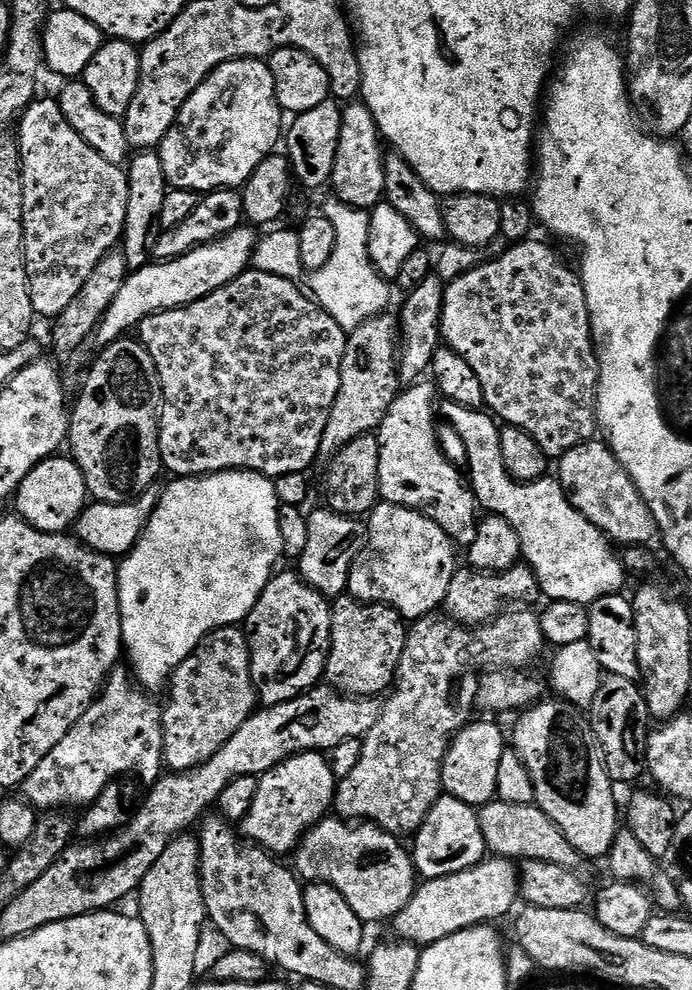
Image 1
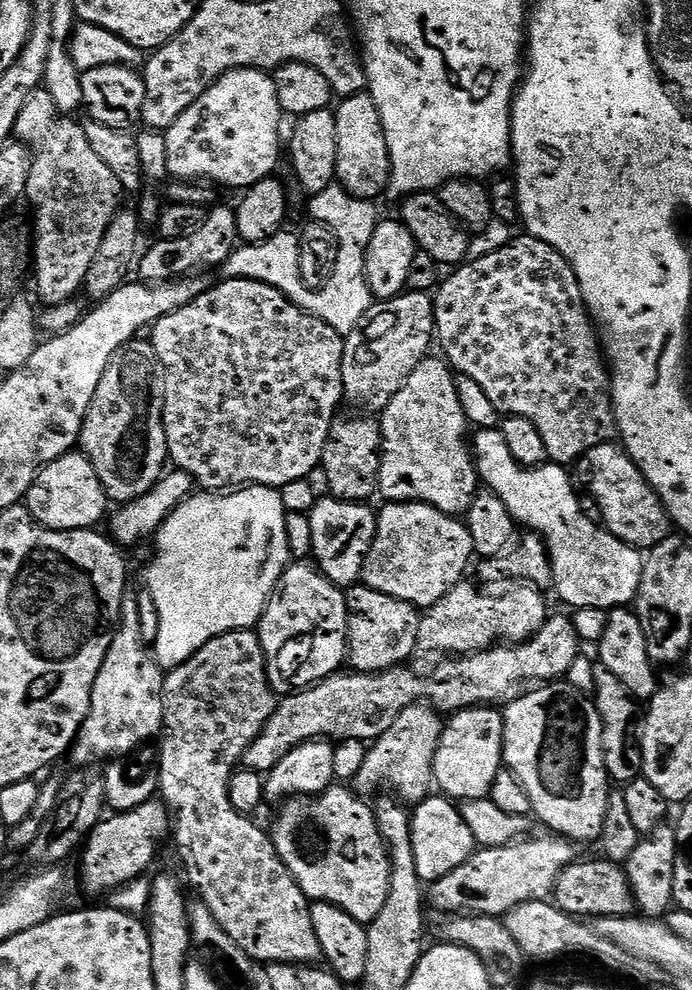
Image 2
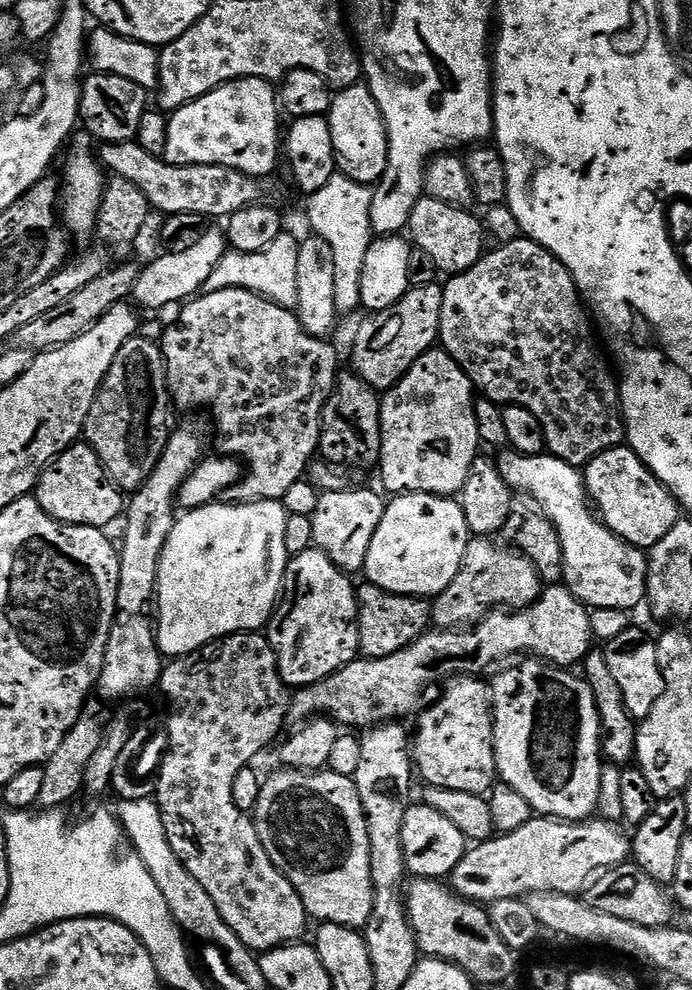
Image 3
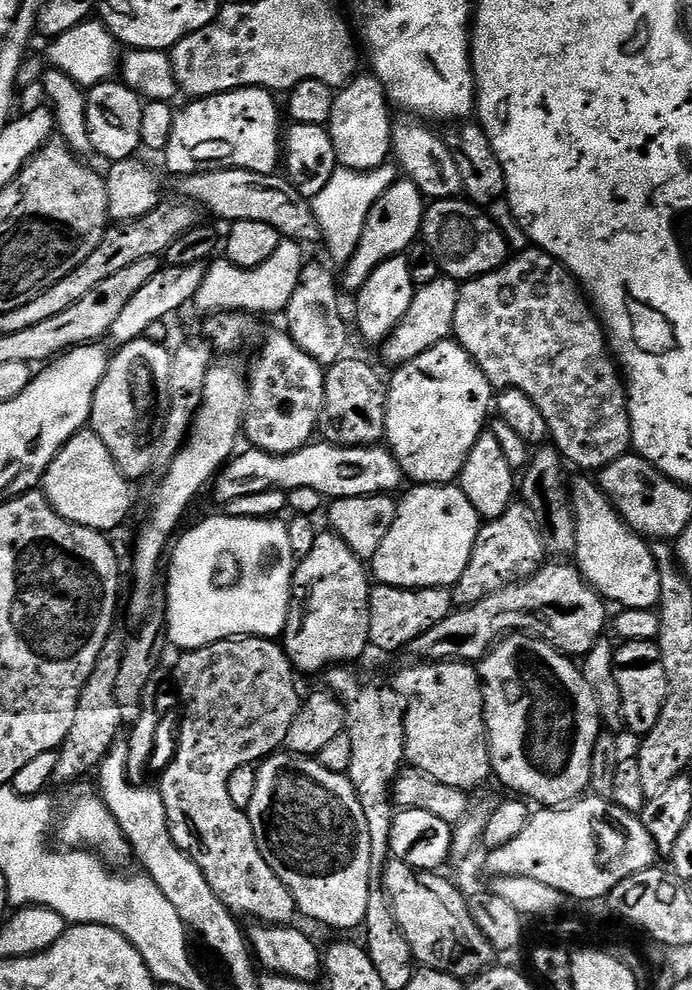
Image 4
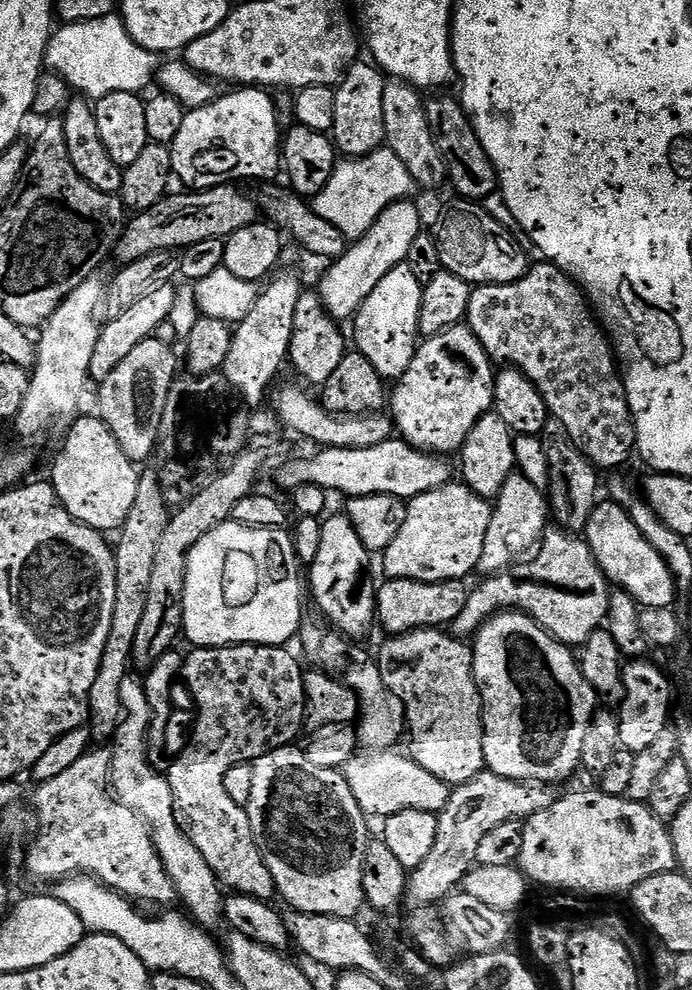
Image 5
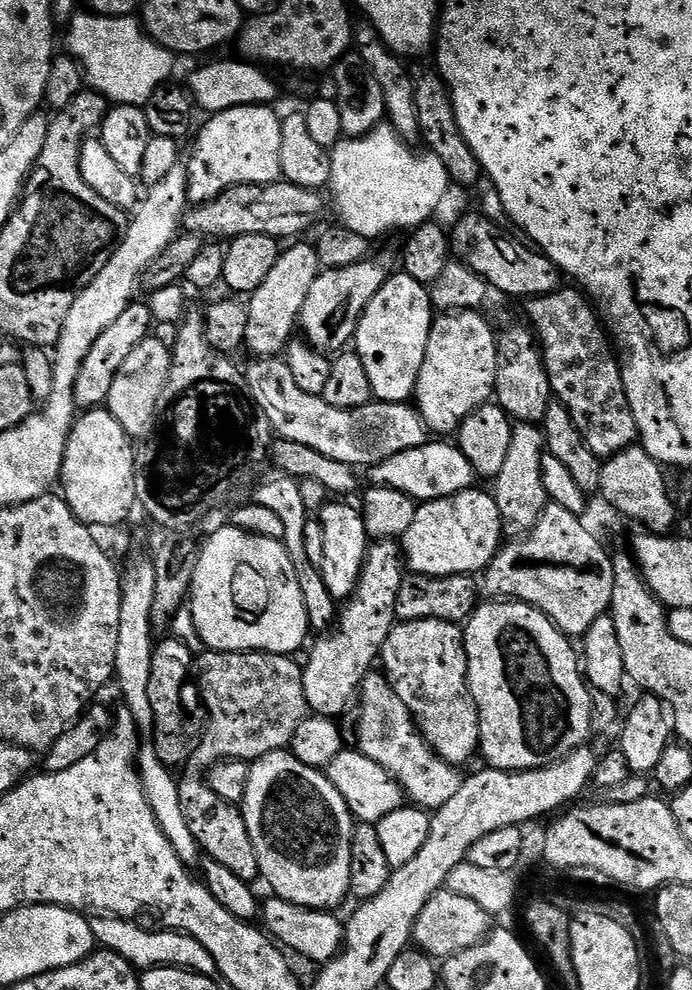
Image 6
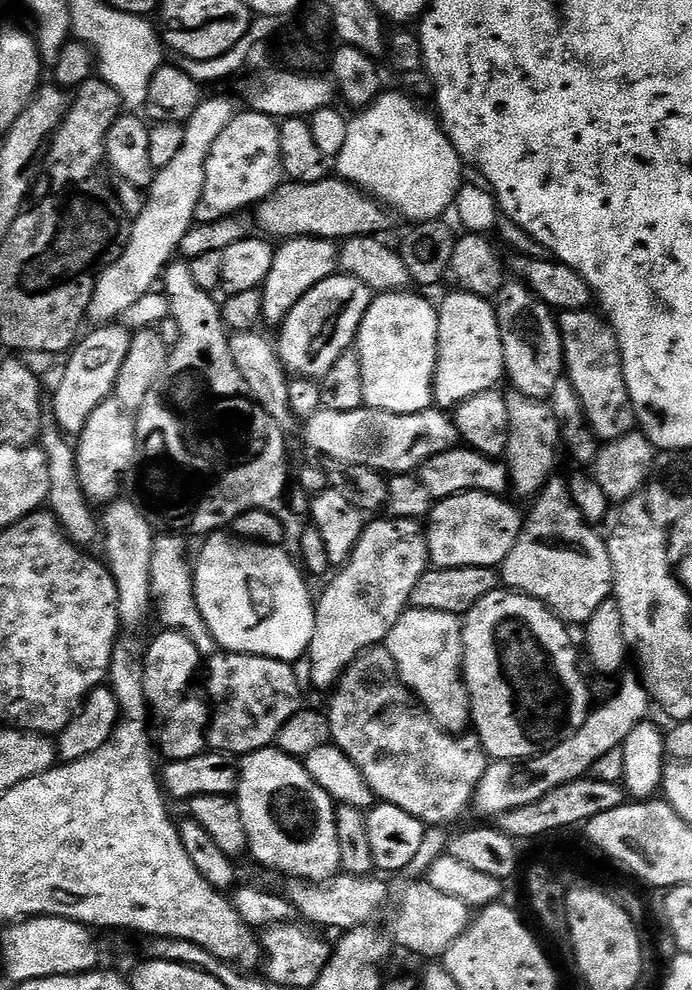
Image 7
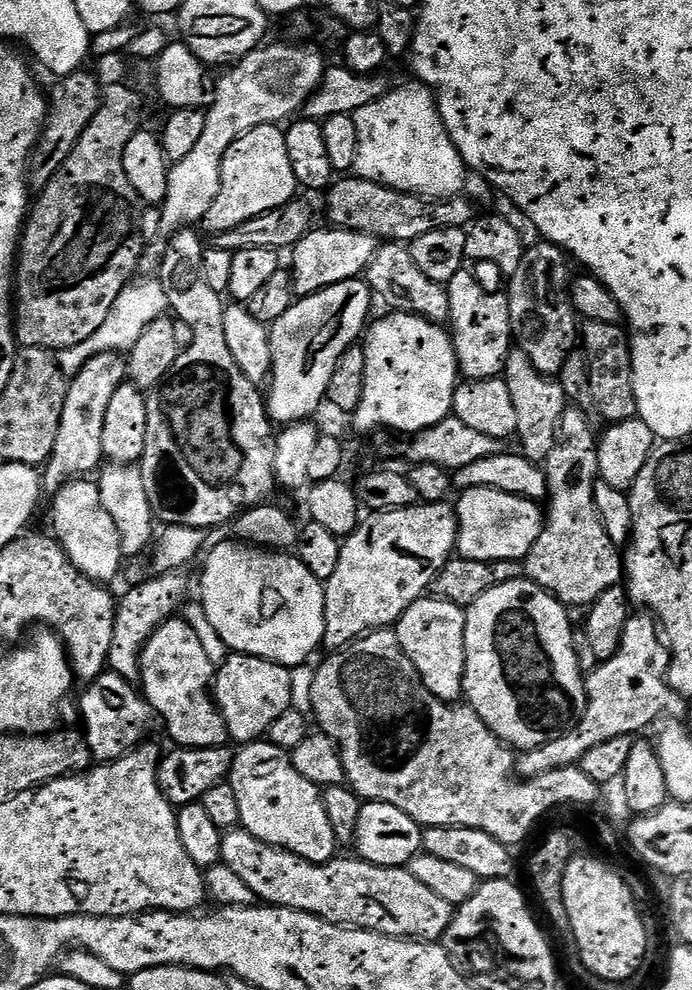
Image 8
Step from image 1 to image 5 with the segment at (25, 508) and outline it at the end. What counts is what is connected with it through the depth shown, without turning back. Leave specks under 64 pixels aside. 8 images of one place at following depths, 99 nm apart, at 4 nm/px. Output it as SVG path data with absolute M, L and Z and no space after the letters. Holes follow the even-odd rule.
M99 415L82 416L71 421L72 429L52 464L50 483L64 509L79 524L85 524L101 534L115 533L126 522L137 497L141 473L134 461L122 454L118 438L110 434Z

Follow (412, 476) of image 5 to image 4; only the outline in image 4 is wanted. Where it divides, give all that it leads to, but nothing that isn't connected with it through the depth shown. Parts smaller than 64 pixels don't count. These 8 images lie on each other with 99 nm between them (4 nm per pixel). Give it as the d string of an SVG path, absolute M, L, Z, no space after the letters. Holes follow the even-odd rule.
M313 442L289 456L275 456L273 452L263 452L261 448L254 447L249 447L247 451L233 455L217 473L215 482L211 485L210 492L212 491L213 498L220 506L254 494L273 490L289 493L296 488L318 490L318 494L332 500L378 496L395 493L395 488L399 486L400 480L402 481L398 462L384 446L343 448L337 444Z

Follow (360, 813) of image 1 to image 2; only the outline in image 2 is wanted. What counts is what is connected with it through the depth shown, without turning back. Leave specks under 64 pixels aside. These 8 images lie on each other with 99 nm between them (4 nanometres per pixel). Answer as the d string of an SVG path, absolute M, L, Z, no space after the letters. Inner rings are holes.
M465 578L460 583L455 584L434 606L423 609L420 625L418 626L418 638L416 639L417 649L425 648L428 652L444 652L440 654L471 654L474 652L485 652L493 647L497 642L509 644L523 644L531 636L537 636L542 630L542 626L548 621L550 609L546 601L545 593L540 592L531 584L524 582L519 586L512 586L509 592L504 592L501 596L491 596L488 592L483 592L476 584L471 584L471 579ZM417 702L402 710L402 714L398 714L398 719L394 721L394 726L390 726L386 734L371 741L366 762L362 762L362 770L358 770L354 781L355 791L361 797L368 798L371 792L379 793L384 790L379 788L389 784L393 788L391 791L405 805L415 806L428 799L434 788L434 754L438 750L444 726L441 713L427 703Z

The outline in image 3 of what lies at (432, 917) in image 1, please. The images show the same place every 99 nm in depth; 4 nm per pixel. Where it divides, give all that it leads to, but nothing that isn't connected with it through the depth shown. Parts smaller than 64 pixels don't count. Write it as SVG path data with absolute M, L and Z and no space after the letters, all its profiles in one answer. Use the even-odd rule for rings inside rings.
M533 818L530 822L526 822L526 826L518 826L518 830L493 835L491 840L482 840L475 846L469 847L467 851L465 851L462 862L458 862L458 866L454 866L454 870L450 877L450 887L452 891L463 896L464 899L479 902L484 906L493 904L494 901L501 900L502 898L527 898L531 896L533 892L561 892L562 894L576 894L593 879L594 874L599 874L609 868L617 868L620 864L625 863L625 861L629 859L630 840L626 835L626 832L624 836L623 830L625 831L619 823L612 823L599 818L589 818L587 820L577 820L575 822L554 820L551 818Z

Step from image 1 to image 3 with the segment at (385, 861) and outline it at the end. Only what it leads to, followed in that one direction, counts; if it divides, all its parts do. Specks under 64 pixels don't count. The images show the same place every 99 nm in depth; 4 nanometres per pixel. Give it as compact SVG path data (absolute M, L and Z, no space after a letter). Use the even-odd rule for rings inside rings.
M281 767L279 771L264 780L262 794L258 794L258 806L254 813L258 838L262 846L266 846L266 854L270 854L270 862L274 862L274 866L278 866L278 870L290 881L294 890L298 890L304 909L313 921L363 929L374 906L374 890L370 834L355 779L327 770Z

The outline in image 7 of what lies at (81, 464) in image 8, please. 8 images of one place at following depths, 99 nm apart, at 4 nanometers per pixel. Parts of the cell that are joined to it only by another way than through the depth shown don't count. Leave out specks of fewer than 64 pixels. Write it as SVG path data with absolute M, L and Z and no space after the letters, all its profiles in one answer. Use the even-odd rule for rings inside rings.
M96 326L92 333L85 335L71 349L67 357L68 365L56 384L56 393L50 396L51 415L60 424L60 429L66 434L79 434L90 422L94 410L102 401L109 399L115 393L118 382L118 370L122 370L122 362L126 362L126 354L130 354L130 342L133 333L127 327Z

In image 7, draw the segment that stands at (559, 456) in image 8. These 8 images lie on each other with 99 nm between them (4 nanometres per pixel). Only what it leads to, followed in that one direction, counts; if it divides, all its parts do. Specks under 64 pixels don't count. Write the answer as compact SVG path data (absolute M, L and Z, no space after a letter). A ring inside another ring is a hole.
M567 479L549 480L543 492L535 497L532 513L527 513L527 523L520 540L510 550L504 563L499 565L498 571L505 589L514 592L523 592L525 596L533 596L535 600L552 609L561 620L569 625L587 625L589 618L612 596L612 563L608 553L608 545L605 537L595 532L593 525L584 519L580 508L572 497L572 490Z

